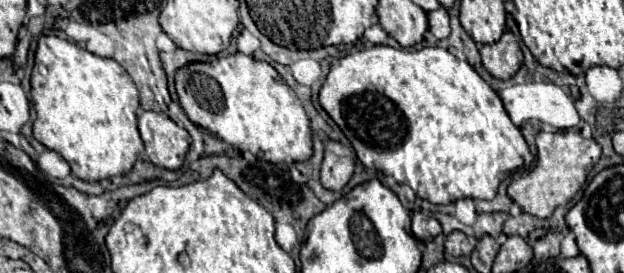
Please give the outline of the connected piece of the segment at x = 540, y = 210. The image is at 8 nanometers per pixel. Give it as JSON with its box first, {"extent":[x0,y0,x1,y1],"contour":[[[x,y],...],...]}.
{"extent":[508,128,602,218],"contour":[[[576,128],[558,132],[538,132],[536,134],[536,166],[528,176],[520,176],[508,186],[508,196],[528,214],[538,218],[548,218],[558,206],[566,206],[586,182],[586,174],[592,172],[600,160],[602,146],[594,138],[584,138]]]}

